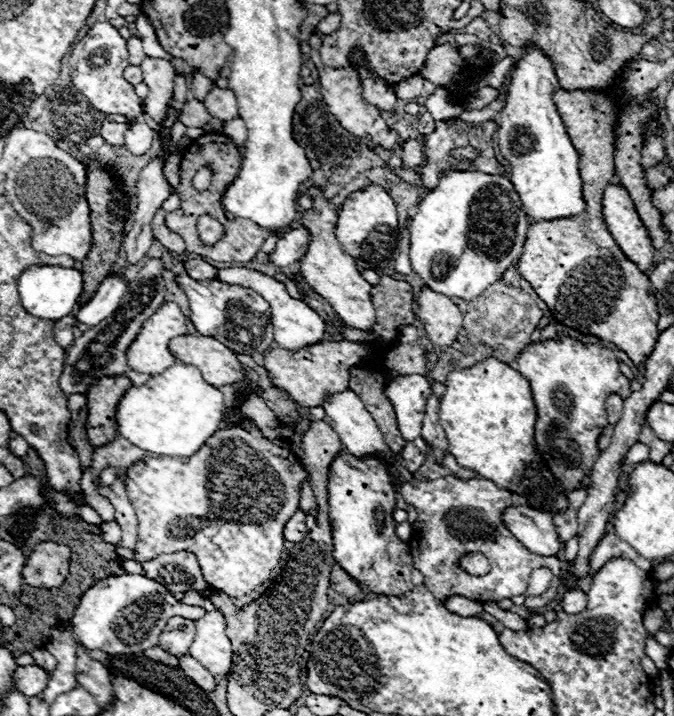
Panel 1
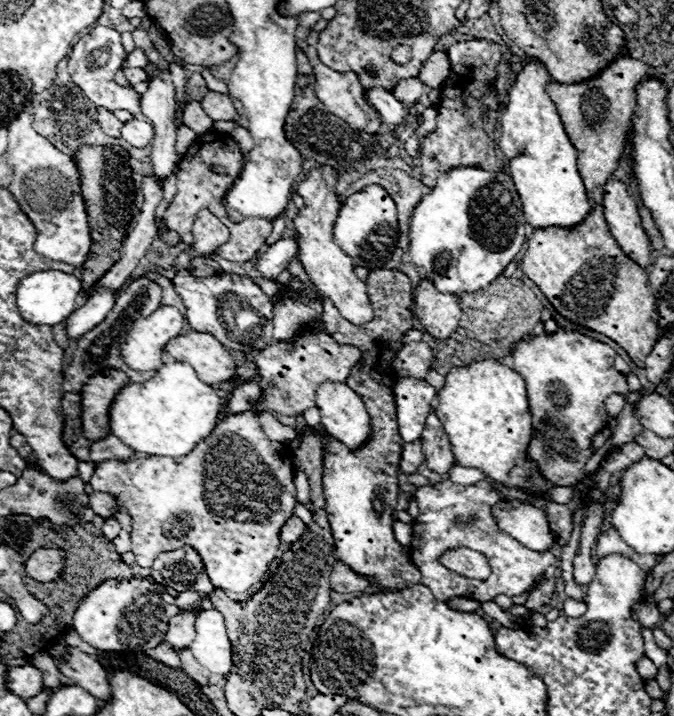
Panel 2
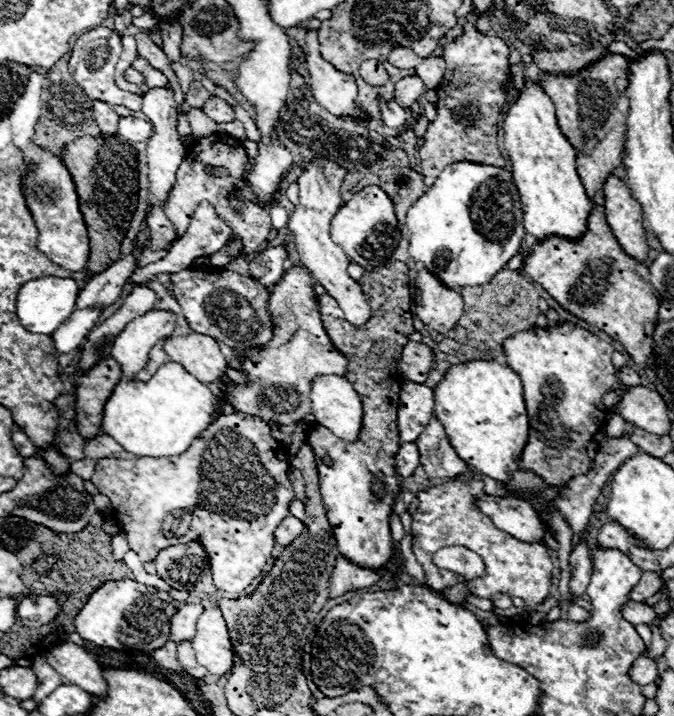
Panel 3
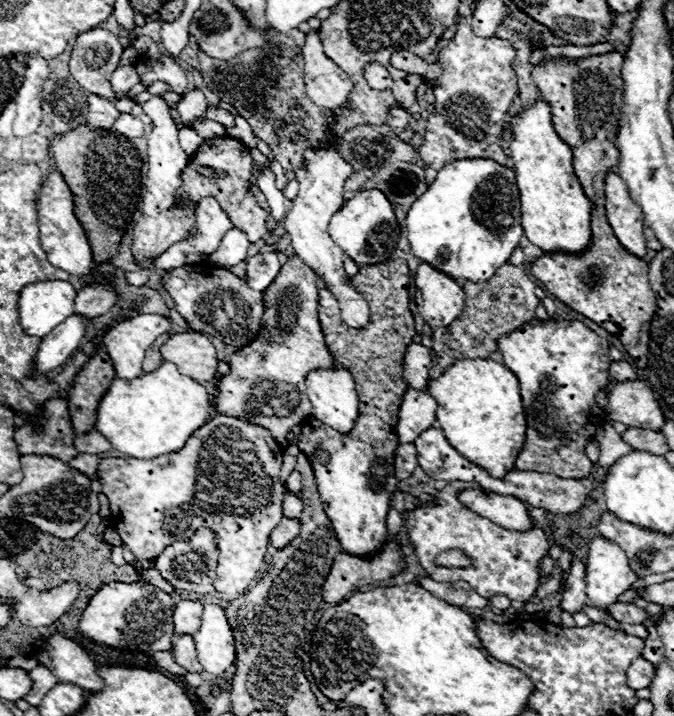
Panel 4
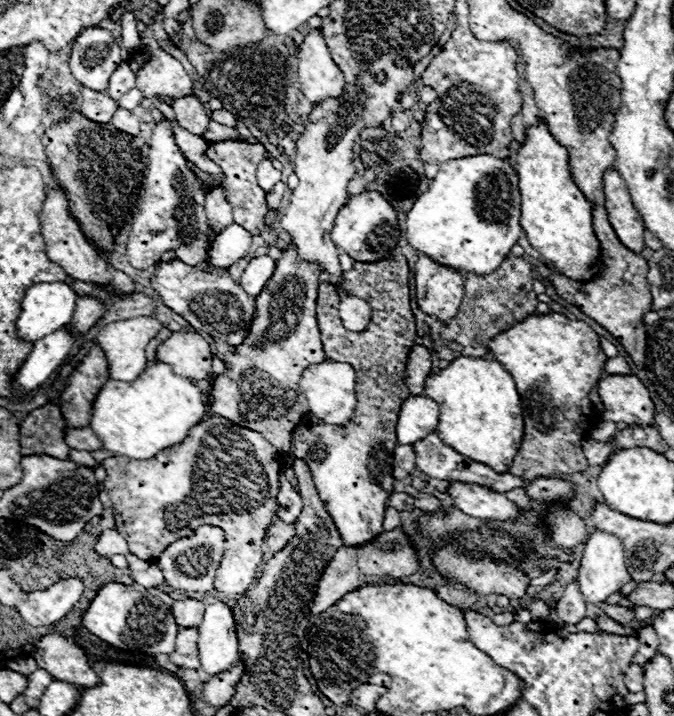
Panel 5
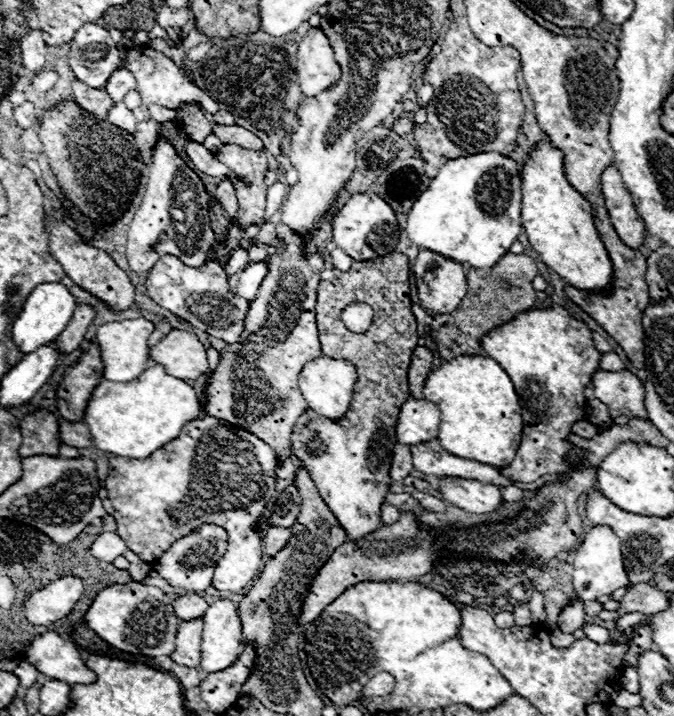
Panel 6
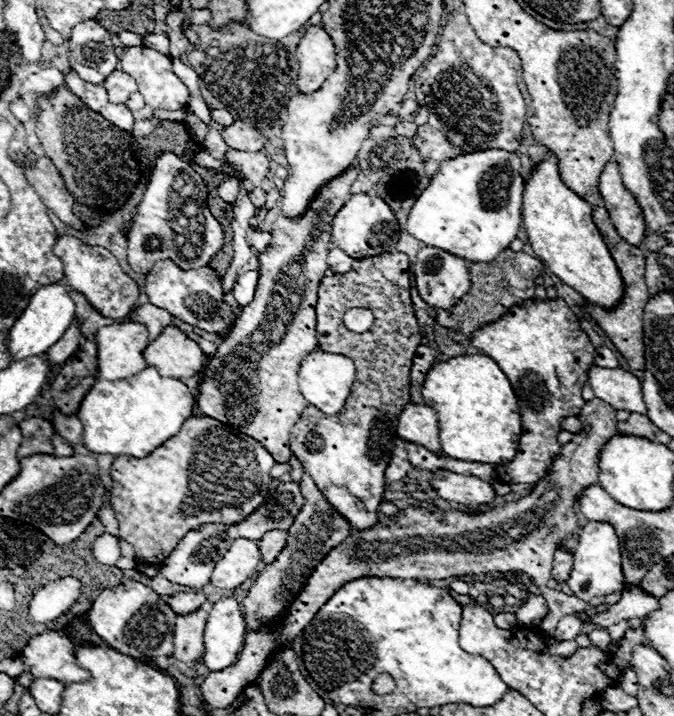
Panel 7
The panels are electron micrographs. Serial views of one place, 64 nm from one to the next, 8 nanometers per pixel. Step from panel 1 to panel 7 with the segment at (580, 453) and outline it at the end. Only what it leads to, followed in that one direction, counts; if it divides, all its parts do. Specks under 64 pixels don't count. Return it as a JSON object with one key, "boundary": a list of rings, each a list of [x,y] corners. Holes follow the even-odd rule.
{"boundary":[[[534,300],[516,306],[512,308],[512,312],[508,312],[508,316],[502,316],[500,320],[484,326],[482,332],[476,332],[472,336],[472,346],[488,354],[492,360],[496,360],[496,364],[508,376],[520,404],[522,436],[520,436],[518,452],[512,462],[494,466],[494,470],[504,484],[518,484],[518,482],[534,484],[548,474],[554,458],[560,454],[562,444],[556,440],[556,436],[564,430],[560,422],[568,416],[578,416],[582,406],[586,404],[582,400],[582,388],[588,384],[588,370],[594,366],[596,348],[592,346],[588,334],[580,328],[578,318],[566,306],[564,300],[544,300],[544,302]]]}

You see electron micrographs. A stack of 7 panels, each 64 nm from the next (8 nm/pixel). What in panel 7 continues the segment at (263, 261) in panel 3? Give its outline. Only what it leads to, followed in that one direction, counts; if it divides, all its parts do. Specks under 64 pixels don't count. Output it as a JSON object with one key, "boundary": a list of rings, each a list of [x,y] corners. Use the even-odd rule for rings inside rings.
{"boundary":[[[258,268],[250,270],[250,272],[244,272],[244,274],[238,276],[238,280],[234,284],[234,290],[232,290],[238,306],[246,306],[248,302],[252,302],[258,278],[260,278],[260,270]]]}

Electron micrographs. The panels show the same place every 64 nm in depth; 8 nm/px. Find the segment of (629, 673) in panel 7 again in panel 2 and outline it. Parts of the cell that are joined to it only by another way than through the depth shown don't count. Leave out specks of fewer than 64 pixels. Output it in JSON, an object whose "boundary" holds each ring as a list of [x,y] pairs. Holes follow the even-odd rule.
{"boundary":[[[640,658],[640,662],[638,662],[638,672],[640,672],[640,676],[644,678],[644,680],[652,680],[652,678],[656,678],[656,672],[658,672],[658,668],[652,664],[652,660],[650,658]]]}

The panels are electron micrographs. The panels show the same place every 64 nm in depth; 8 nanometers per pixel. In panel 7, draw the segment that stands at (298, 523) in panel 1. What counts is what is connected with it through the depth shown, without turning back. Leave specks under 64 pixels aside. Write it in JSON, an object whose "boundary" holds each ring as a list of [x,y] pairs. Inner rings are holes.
{"boundary":[[[270,530],[266,532],[260,540],[258,540],[258,546],[260,546],[260,552],[262,552],[262,560],[266,564],[274,562],[276,556],[280,554],[280,550],[284,548],[288,540],[288,532],[280,532],[280,530]]]}

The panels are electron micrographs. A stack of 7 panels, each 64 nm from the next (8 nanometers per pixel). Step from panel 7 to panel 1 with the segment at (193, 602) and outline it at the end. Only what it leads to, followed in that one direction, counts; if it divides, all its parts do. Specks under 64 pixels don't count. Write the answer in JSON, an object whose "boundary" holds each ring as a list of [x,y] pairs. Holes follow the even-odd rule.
{"boundary":[[[174,616],[168,620],[168,624],[164,626],[164,632],[160,634],[158,646],[162,650],[166,650],[168,654],[180,658],[186,656],[192,640],[194,640],[194,620],[186,620],[182,616]]]}

